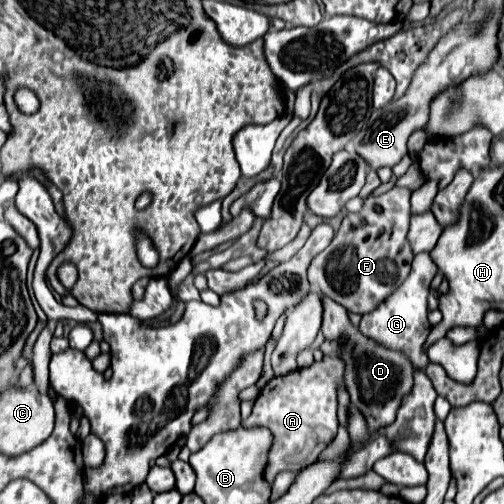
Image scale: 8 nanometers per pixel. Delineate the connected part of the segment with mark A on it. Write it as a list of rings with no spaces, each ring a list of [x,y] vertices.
[[[324,357],[310,367],[296,369],[282,377],[274,377],[254,401],[252,415],[242,421],[242,427],[266,427],[272,431],[272,445],[266,465],[266,481],[274,483],[282,471],[300,471],[314,463],[314,459],[334,441],[338,429],[336,417],[336,387],[342,385],[344,363],[340,357]]]

